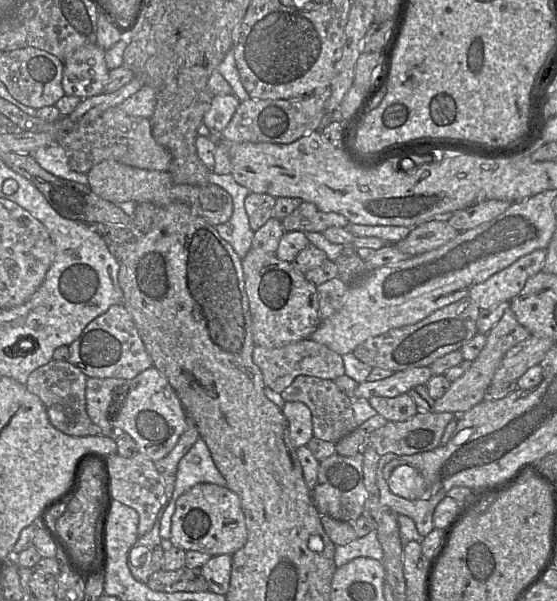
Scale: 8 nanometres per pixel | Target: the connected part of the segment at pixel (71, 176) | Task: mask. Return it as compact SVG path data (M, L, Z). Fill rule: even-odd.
M59 145L41 147L32 153L32 157L44 170L52 175L88 185L87 175L71 169L65 151Z

